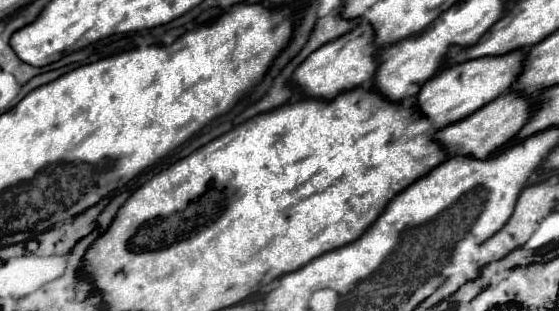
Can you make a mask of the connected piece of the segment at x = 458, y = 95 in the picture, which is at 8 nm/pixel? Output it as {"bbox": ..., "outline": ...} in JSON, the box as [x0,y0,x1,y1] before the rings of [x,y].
{"bbox":[415,51,523,131],"outline":[[[511,51],[501,57],[481,57],[465,61],[463,65],[453,65],[451,69],[445,67],[435,77],[431,77],[417,93],[415,107],[419,109],[419,113],[423,113],[423,117],[427,117],[427,121],[431,121],[431,127],[439,131],[455,121],[461,121],[463,117],[469,117],[483,105],[491,103],[495,97],[509,91],[521,67],[523,51]]]}

